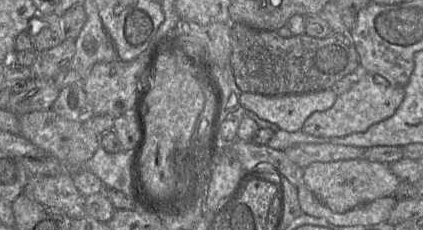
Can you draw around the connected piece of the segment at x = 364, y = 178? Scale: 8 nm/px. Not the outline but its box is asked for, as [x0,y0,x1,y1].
[303,158,400,213]

